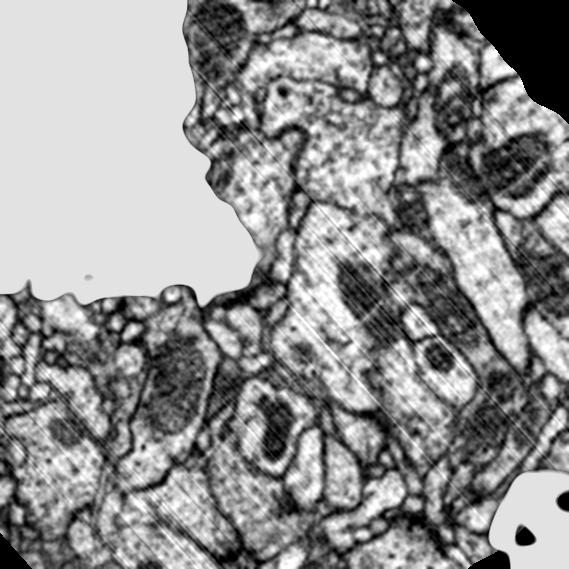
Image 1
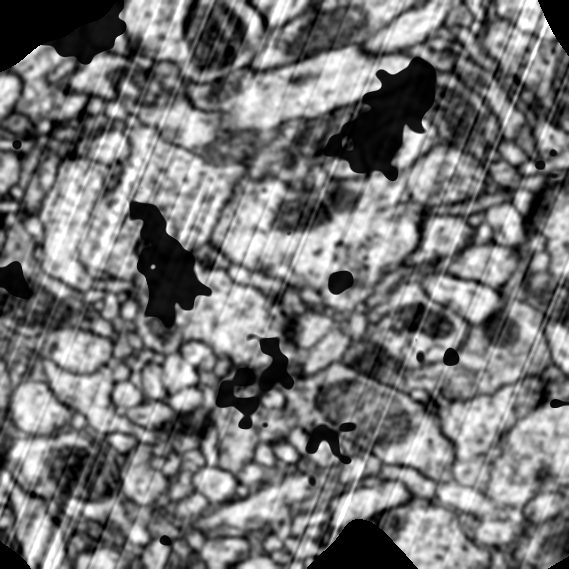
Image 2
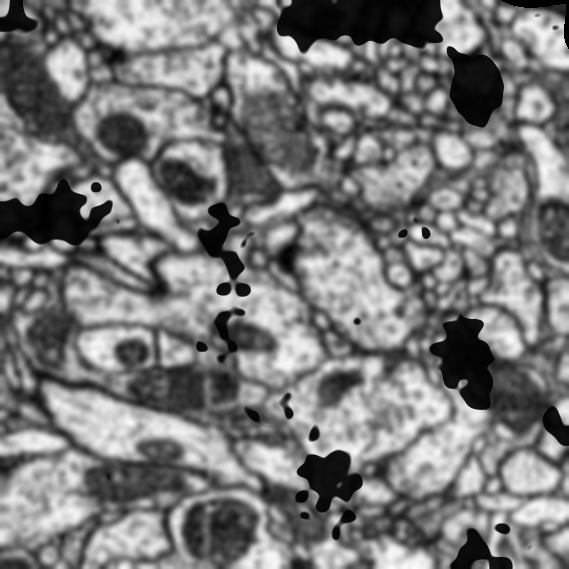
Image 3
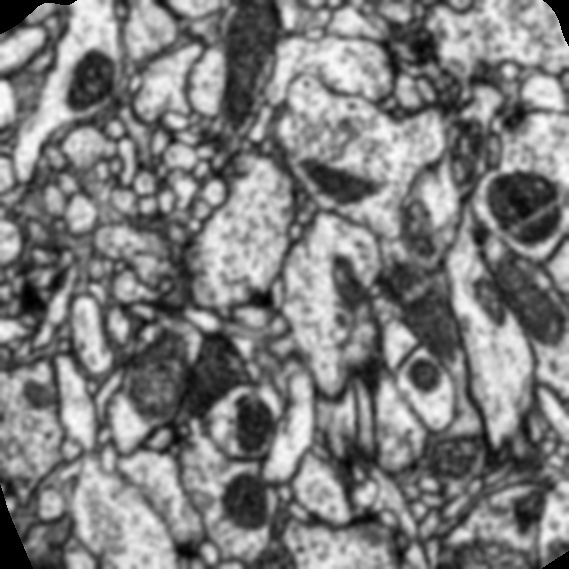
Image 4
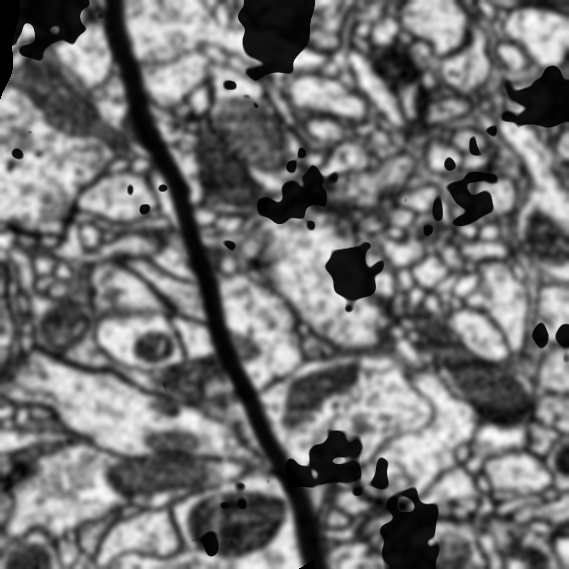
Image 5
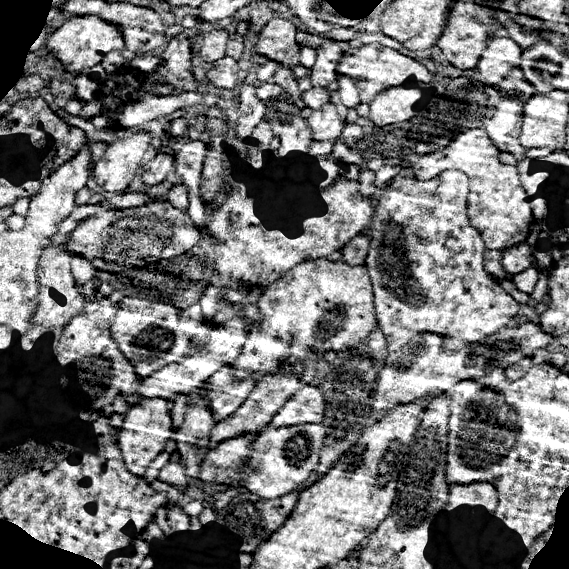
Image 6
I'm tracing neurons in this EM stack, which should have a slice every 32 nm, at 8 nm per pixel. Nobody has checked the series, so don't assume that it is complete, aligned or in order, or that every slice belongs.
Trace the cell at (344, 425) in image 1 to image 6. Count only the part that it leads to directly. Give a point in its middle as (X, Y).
(227, 394)

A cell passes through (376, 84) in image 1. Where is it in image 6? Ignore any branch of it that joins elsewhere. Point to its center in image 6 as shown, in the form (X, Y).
(516, 260)

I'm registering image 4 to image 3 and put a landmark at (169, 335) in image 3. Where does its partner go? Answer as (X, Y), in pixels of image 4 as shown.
(390, 354)

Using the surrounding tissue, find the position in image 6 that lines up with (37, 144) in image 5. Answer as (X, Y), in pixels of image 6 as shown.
(65, 489)

